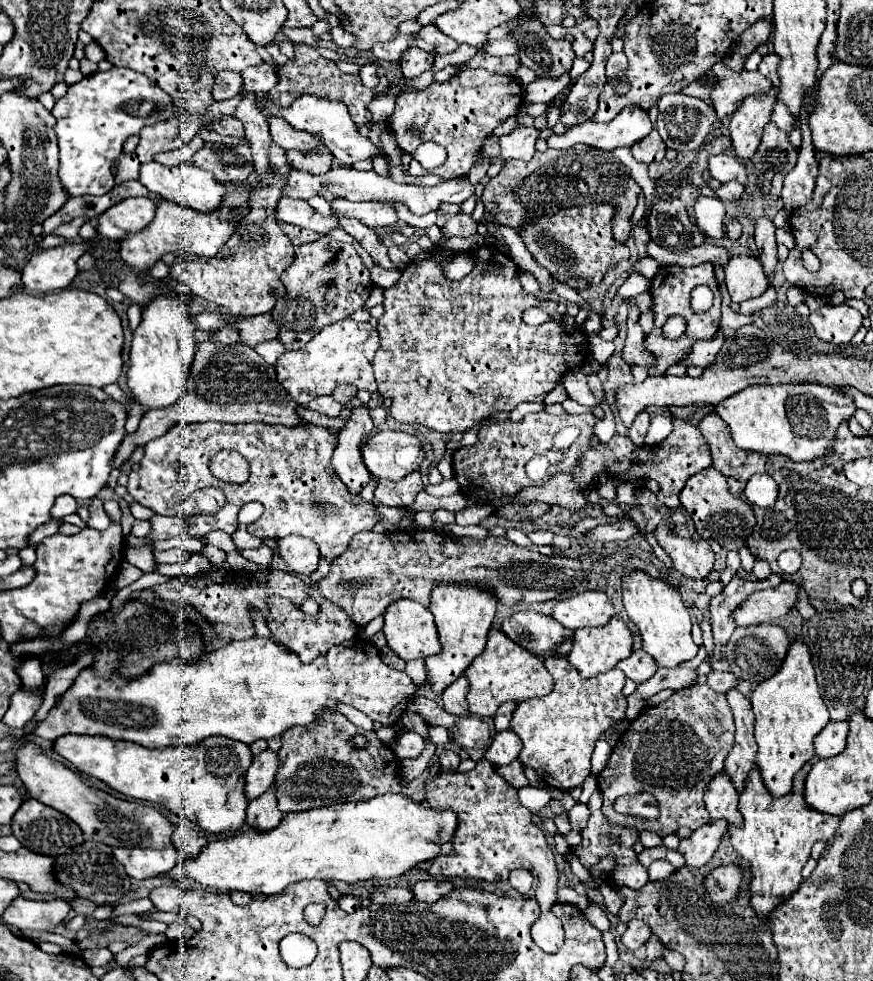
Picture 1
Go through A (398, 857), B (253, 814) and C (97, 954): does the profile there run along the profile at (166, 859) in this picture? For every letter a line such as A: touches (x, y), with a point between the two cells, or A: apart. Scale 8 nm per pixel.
A: touches (172, 868)
B: apart
C: apart

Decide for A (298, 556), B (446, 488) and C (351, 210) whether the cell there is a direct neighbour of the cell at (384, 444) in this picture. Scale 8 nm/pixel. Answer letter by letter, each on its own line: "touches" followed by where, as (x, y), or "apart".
A: apart
B: apart
C: apart

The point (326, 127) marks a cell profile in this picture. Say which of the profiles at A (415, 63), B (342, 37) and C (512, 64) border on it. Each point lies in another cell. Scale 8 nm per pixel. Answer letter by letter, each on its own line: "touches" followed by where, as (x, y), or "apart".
A: apart
B: apart
C: apart

